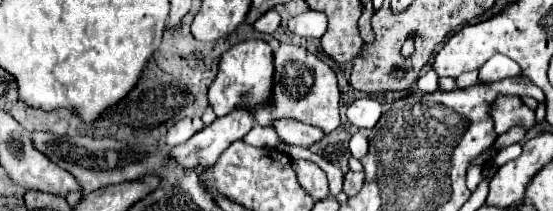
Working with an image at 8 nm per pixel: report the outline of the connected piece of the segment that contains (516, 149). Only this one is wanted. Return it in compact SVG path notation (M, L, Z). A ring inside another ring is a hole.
M518 143L505 147L497 152L494 157L494 163L500 167L510 160L514 160L522 153L522 146Z

